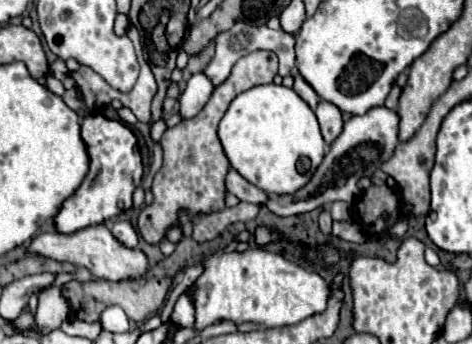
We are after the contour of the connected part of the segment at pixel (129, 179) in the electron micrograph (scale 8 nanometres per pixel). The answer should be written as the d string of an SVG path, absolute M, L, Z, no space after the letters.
M99 113L89 115L81 123L81 137L83 143L87 145L91 165L79 189L61 205L59 213L53 219L55 229L63 235L75 233L91 225L105 223L117 217L119 213L131 209L131 195L143 177L143 163L141 163L137 139L125 123L105 119Z

